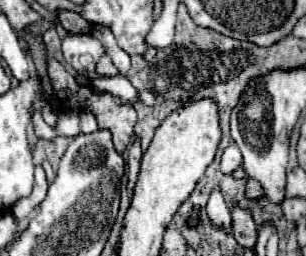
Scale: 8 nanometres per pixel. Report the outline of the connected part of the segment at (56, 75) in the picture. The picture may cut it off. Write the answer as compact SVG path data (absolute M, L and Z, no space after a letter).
M49 58L47 62L47 72L49 72L49 78L51 78L51 84L53 84L53 98L51 98L51 106L57 110L57 112L81 112L81 110L89 110L91 114L95 114L97 118L97 124L101 130L109 130L111 136L113 136L113 144L115 149L121 153L131 142L131 136L133 136L133 126L137 122L137 114L133 110L131 104L117 104L115 98L109 94L109 92L95 92L91 86L81 86L77 84L77 80L65 70L65 66L55 60L55 58Z

